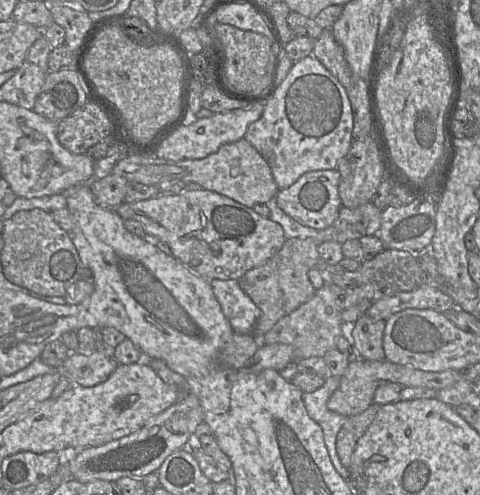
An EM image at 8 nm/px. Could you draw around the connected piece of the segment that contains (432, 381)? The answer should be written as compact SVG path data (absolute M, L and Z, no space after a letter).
M359 358L348 364L345 373L340 377L339 386L327 402L327 407L332 412L351 417L361 413L373 403L375 390L382 382L394 382L400 384L402 387L424 387L441 390L455 384L460 377L461 371L457 370L440 372L423 371L411 366L395 364L386 359L382 361L370 361Z

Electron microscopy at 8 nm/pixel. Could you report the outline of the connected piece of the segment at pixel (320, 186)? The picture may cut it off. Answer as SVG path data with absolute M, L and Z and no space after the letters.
M337 169L316 170L304 173L290 187L278 190L278 206L298 223L323 230L333 225L342 206L339 195L340 173Z

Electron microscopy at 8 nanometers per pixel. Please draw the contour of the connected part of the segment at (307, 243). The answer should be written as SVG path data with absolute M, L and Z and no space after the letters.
M313 238L286 239L282 248L264 264L246 272L239 280L240 287L261 310L252 335L261 341L262 337L283 317L289 315L310 300L316 289L309 279L309 270L320 261L318 245Z

